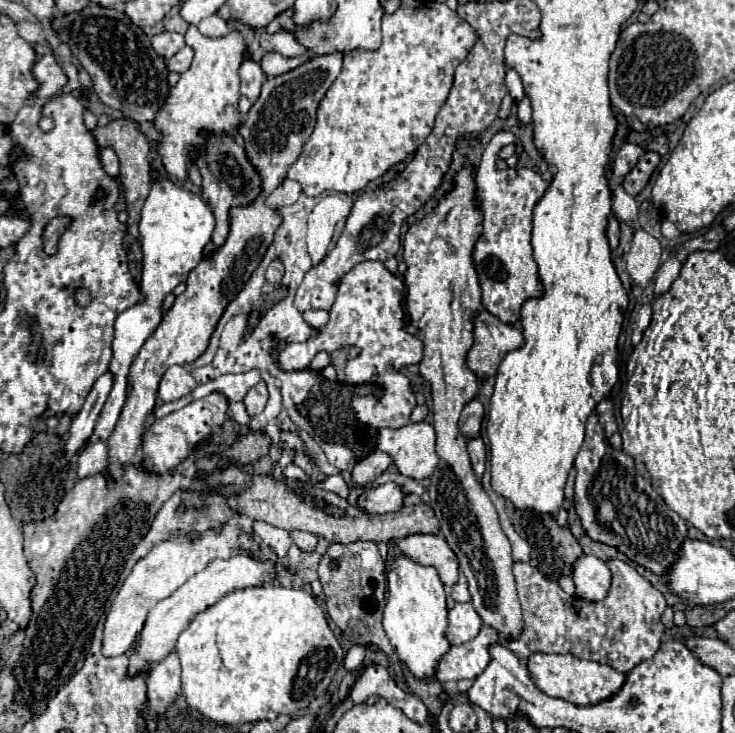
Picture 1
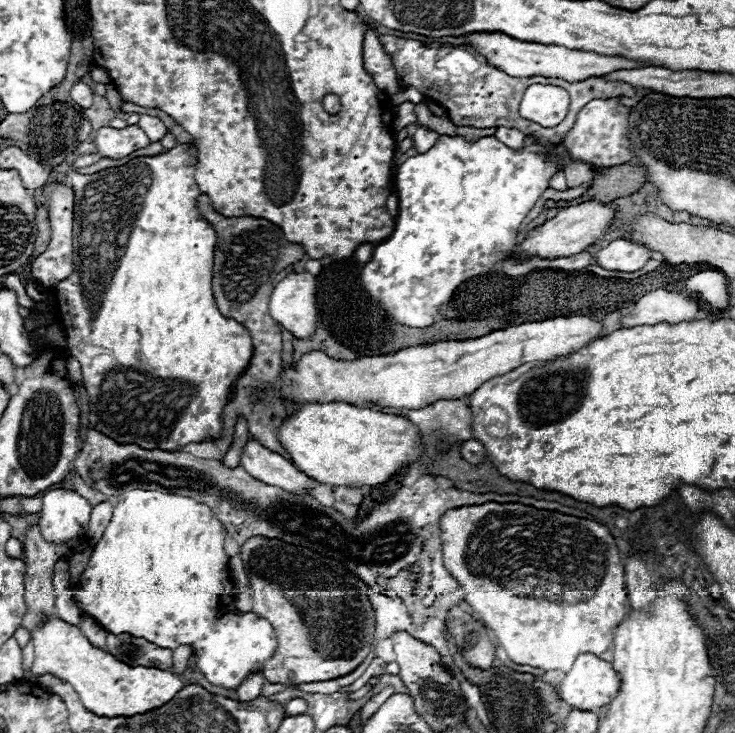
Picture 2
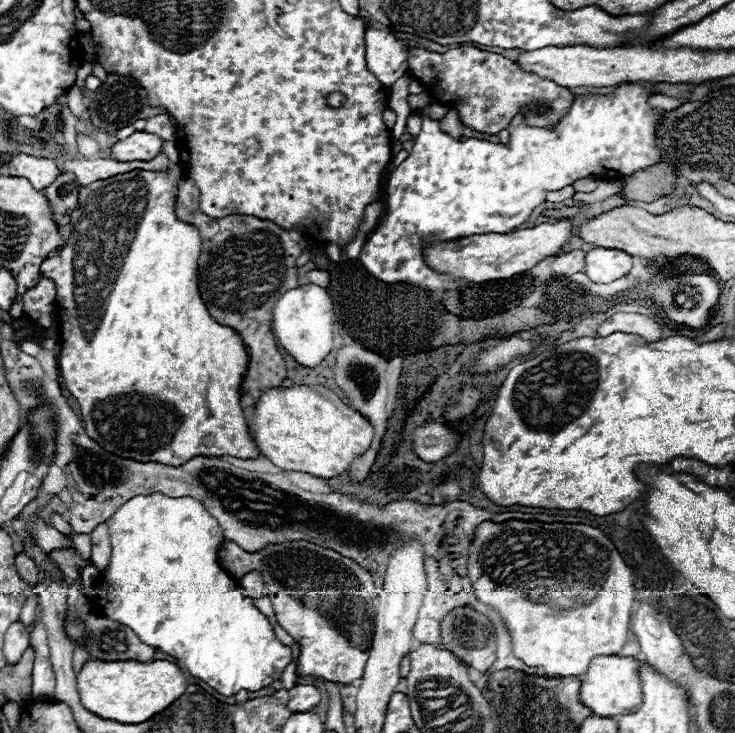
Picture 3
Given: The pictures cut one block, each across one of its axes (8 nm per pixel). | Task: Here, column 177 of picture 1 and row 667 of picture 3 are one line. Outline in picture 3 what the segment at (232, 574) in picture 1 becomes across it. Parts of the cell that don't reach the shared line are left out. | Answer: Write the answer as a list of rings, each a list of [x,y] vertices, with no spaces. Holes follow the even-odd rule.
[[[598,656],[592,660],[588,672],[582,676],[580,700],[592,708],[596,716],[620,716],[632,714],[642,706],[642,682],[638,674],[638,660],[632,656]]]

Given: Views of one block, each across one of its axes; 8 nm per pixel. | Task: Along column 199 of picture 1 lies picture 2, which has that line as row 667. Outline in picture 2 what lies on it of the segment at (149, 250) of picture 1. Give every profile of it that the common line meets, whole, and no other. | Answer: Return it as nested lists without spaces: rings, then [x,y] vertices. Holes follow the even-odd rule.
[[[130,490],[116,500],[112,520],[94,546],[90,564],[82,572],[74,602],[112,634],[128,632],[172,650],[190,646],[195,669],[202,672],[210,684],[236,690],[250,674],[262,674],[264,660],[272,658],[276,652],[276,634],[268,620],[254,612],[242,614],[234,606],[234,590],[228,580],[230,558],[224,552],[224,536],[224,526],[220,520],[212,518],[206,504],[186,496],[160,494],[156,490]]]

